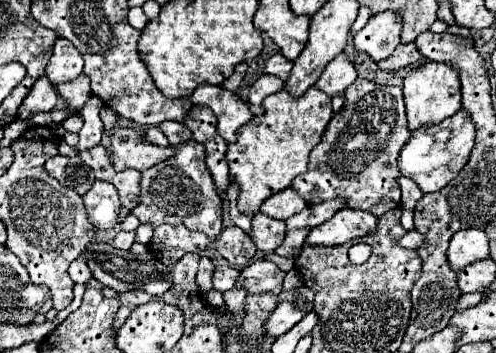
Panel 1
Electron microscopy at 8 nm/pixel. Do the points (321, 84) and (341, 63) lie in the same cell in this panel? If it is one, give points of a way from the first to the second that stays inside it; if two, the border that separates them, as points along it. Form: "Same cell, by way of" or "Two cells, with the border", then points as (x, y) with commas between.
Same cell, by way of (329, 72)

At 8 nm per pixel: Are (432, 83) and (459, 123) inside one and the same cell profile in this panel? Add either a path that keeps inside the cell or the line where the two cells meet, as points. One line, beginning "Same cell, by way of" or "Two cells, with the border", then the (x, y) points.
Two cells, with the border (412, 133), (419, 128), (439, 124), (439, 122), (446, 120), (449, 116), (453, 116), (453, 114), (462, 109)

